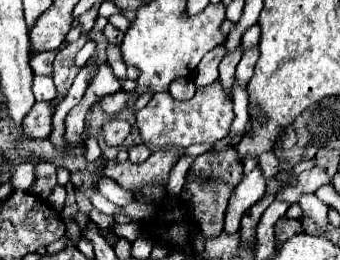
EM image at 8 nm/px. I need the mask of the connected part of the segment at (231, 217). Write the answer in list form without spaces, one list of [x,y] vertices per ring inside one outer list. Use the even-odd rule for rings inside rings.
[[[256,165],[250,173],[244,175],[244,179],[234,189],[234,193],[232,193],[230,201],[228,201],[226,223],[224,223],[224,229],[228,233],[236,233],[238,231],[242,215],[248,211],[248,207],[252,207],[256,201],[262,199],[264,191],[266,191],[266,179],[262,175],[260,165]]]

